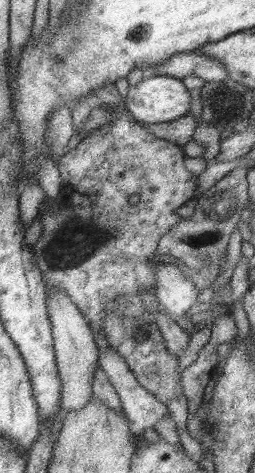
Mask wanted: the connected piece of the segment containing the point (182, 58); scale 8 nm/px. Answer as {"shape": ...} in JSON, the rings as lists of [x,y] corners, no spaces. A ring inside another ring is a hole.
{"shape":[[[195,51],[174,53],[161,63],[150,65],[143,70],[143,78],[158,75],[172,76],[178,80],[186,76],[197,76],[206,83],[229,80],[219,60]]]}

